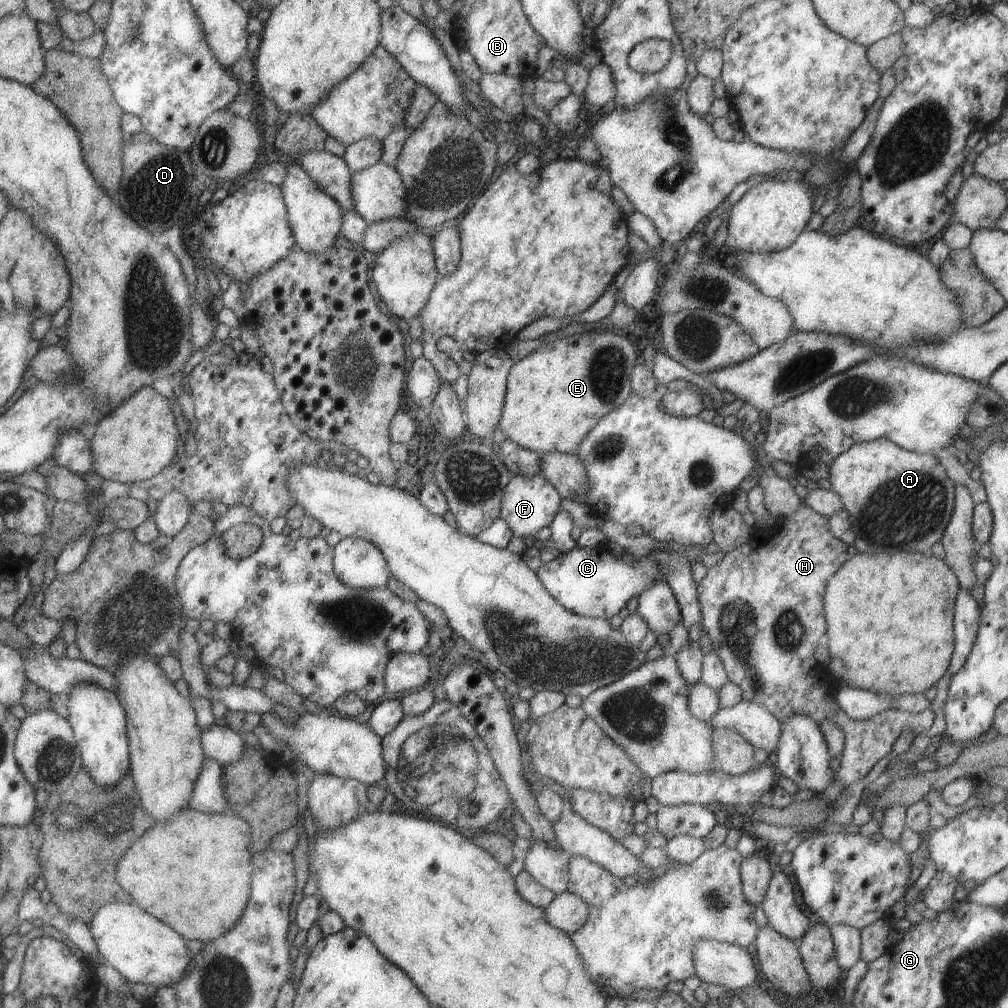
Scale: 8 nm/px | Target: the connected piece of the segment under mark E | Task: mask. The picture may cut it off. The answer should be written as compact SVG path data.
M591 330L565 338L546 341L521 360L515 360L506 377L506 392L498 428L512 443L541 454L561 452L575 455L583 436L599 422L601 416L621 406L629 394L630 377L637 363L638 348L628 336L612 330Z

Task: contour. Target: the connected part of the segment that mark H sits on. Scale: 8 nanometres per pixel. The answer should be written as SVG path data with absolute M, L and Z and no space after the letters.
M802 504L793 514L789 514L789 516L778 521L772 527L765 527L760 531L756 531L747 542L743 542L741 546L737 546L737 548L733 548L730 552L725 553L721 562L717 562L715 566L711 566L711 568L707 570L705 577L696 587L703 631L709 635L712 650L719 656L728 682L735 684L735 687L740 689L742 700L761 704L766 711L771 712L771 714L777 718L779 723L787 722L787 718L789 718L791 714L807 714L807 716L811 716L811 720L818 726L823 720L831 720L831 722L835 722L835 724L841 728L844 735L844 748L842 749L839 759L840 767L833 774L833 782L839 782L839 784L842 784L844 787L865 777L881 758L891 756L893 742L895 742L901 734L911 734L911 736L916 737L918 734L921 734L921 732L925 732L925 730L929 729L934 719L933 711L930 707L927 707L923 712L919 712L919 714L888 709L872 715L867 719L852 720L845 715L845 712L837 705L836 700L829 696L829 682L823 680L823 678L825 678L825 670L821 670L821 666L817 664L813 654L815 654L817 644L823 642L821 636L825 634L825 618L823 618L823 594L825 591L825 584L827 580L837 572L839 566L848 560L847 547L847 545L837 540L837 538L832 536L831 532L827 530L827 520L825 520L825 517Z

